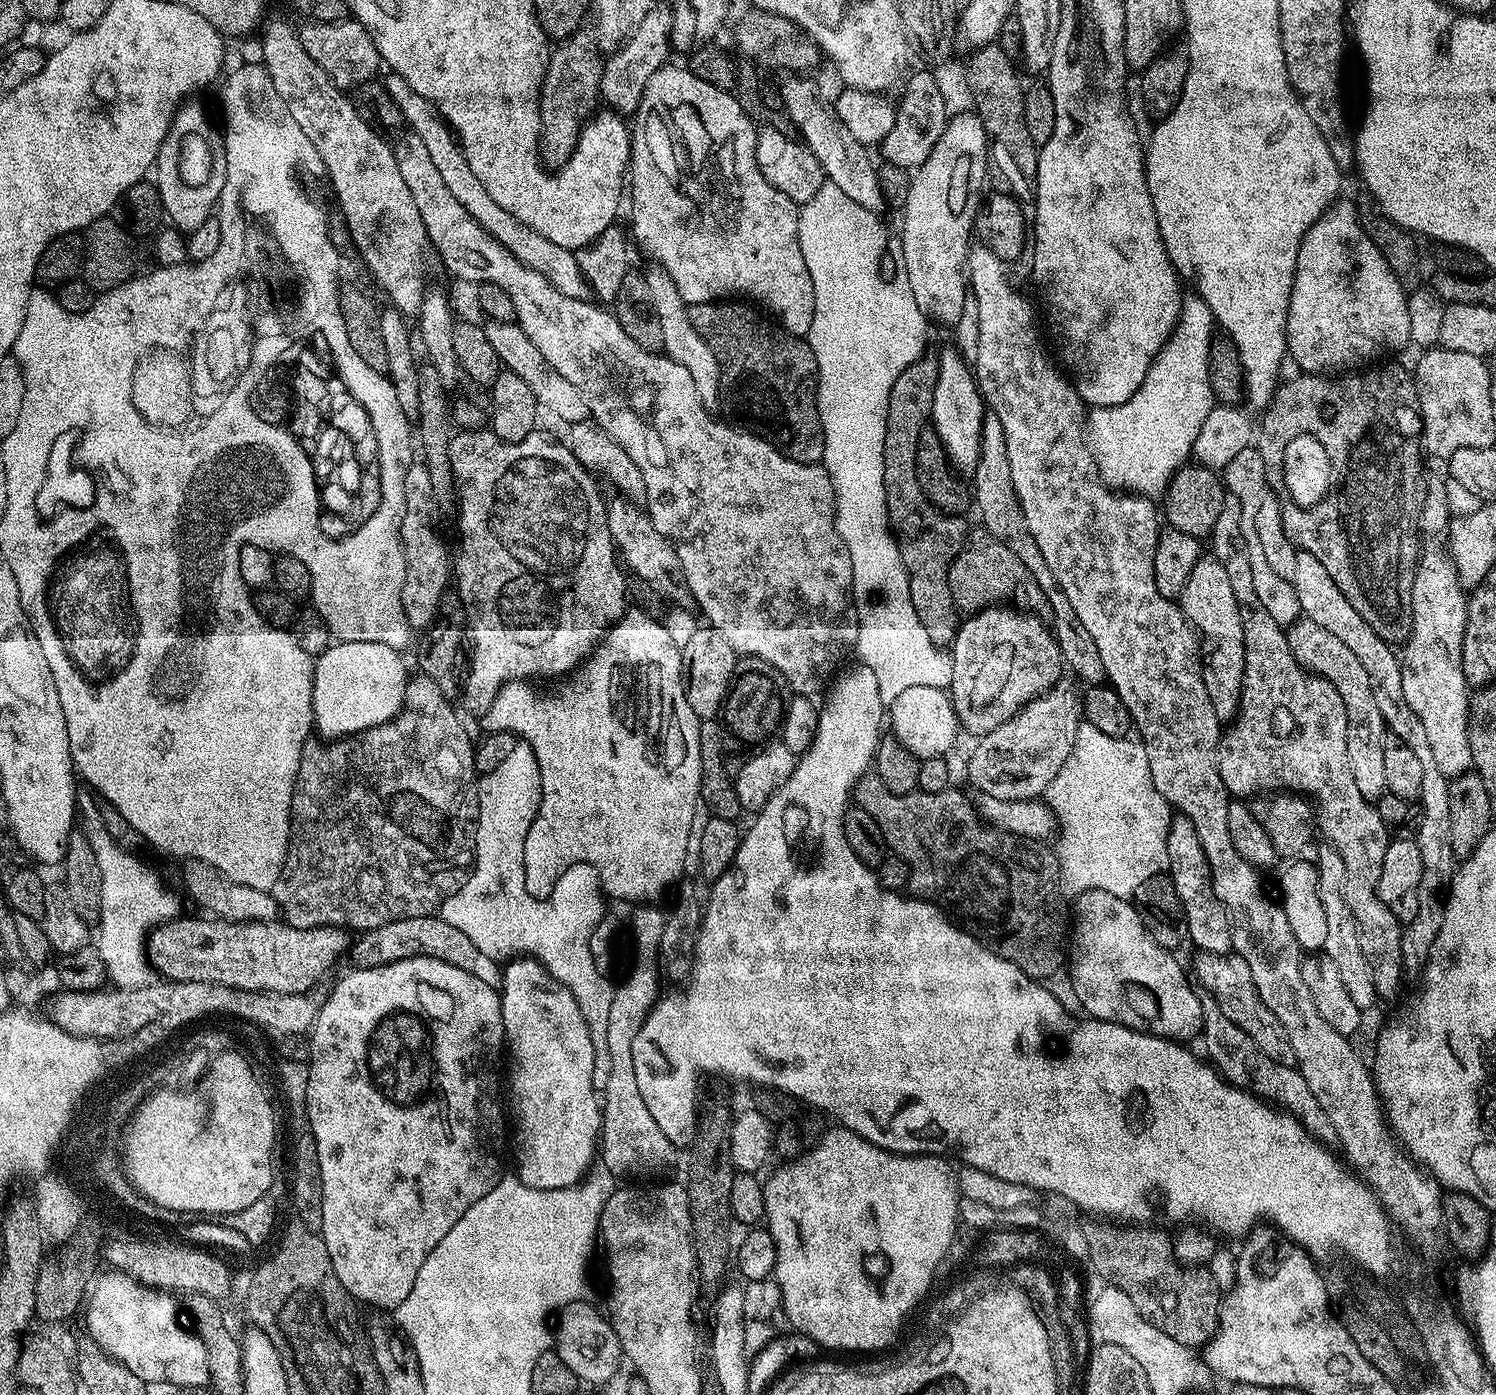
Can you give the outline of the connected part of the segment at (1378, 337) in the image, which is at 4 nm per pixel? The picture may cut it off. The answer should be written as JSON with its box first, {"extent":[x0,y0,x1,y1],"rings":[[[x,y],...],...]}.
{"extent":[1288,202,1409,374],"rings":[[[1337,202],[1304,235],[1298,250],[1298,266],[1288,307],[1288,356],[1304,374],[1348,374],[1359,369],[1379,352],[1396,352],[1409,347],[1409,293],[1394,278],[1394,270],[1382,258],[1382,250],[1366,234],[1355,203]]]}

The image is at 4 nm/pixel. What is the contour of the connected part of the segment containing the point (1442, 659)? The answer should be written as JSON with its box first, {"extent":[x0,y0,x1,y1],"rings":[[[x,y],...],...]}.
{"extent":[1402,479,1472,778],"rings":[[[1429,479],[1426,484],[1424,494],[1424,502],[1420,508],[1420,523],[1418,525],[1419,535],[1422,537],[1422,547],[1418,552],[1416,562],[1416,577],[1414,578],[1414,586],[1412,587],[1412,637],[1409,638],[1407,644],[1402,648],[1402,694],[1406,694],[1406,702],[1410,702],[1410,710],[1414,710],[1414,714],[1418,714],[1419,720],[1422,722],[1423,728],[1426,729],[1426,738],[1430,741],[1430,750],[1434,754],[1434,762],[1438,765],[1438,770],[1442,770],[1442,774],[1449,778],[1460,776],[1463,772],[1472,768],[1472,755],[1470,754],[1470,742],[1468,741],[1468,701],[1470,699],[1470,689],[1466,678],[1462,674],[1462,642],[1464,641],[1464,630],[1466,628],[1466,618],[1468,617],[1468,602],[1466,599],[1465,585],[1460,583],[1460,569],[1456,567],[1452,560],[1452,554],[1448,551],[1446,545],[1448,542],[1448,526],[1450,523],[1450,501],[1448,499],[1448,485],[1442,479]]]}

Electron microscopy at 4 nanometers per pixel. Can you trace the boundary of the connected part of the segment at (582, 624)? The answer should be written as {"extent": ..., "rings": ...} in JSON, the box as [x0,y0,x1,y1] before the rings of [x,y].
{"extent":[450,430,630,718],"rings":[[[490,430],[457,431],[452,437],[450,446],[452,482],[458,504],[460,500],[460,517],[456,520],[456,528],[460,531],[460,545],[454,548],[454,588],[468,615],[470,633],[470,659],[468,676],[464,679],[462,689],[462,701],[464,700],[465,706],[476,715],[476,718],[483,717],[484,712],[490,710],[498,690],[511,680],[528,682],[533,679],[531,676],[560,678],[579,668],[581,663],[591,656],[592,649],[603,640],[605,632],[624,615],[626,611],[624,599],[628,600],[630,596],[626,582],[624,586],[626,572],[618,563],[618,549],[613,544],[608,529],[606,500],[605,497],[600,497],[600,492],[592,481],[593,473],[583,468],[578,458],[574,458],[574,454],[563,439],[555,440],[552,436],[543,436],[542,432],[540,430],[531,432],[521,440],[500,440]]]}

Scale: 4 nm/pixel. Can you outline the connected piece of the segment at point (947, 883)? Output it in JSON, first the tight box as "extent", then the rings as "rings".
{"extent":[854,774,1066,978],"rings":[[[866,774],[858,781],[854,789],[855,807],[866,810],[866,814],[870,814],[870,818],[874,818],[874,822],[878,822],[878,827],[882,829],[882,838],[886,838],[888,850],[891,855],[900,856],[910,866],[910,878],[908,879],[907,891],[913,897],[926,900],[930,904],[936,905],[941,912],[947,914],[959,927],[965,932],[976,937],[984,947],[989,948],[996,956],[1001,956],[1010,961],[1014,966],[1018,966],[1018,970],[1022,970],[1026,975],[1033,978],[1045,978],[1044,976],[1052,976],[1060,967],[1065,967],[1066,952],[1060,947],[1065,947],[1066,932],[1064,936],[1064,896],[1060,893],[1062,889],[1062,881],[1060,879],[1060,861],[1057,853],[1047,848],[1047,843],[1029,840],[1027,836],[1015,836],[1012,832],[1001,832],[987,823],[982,822],[978,815],[977,809],[963,796],[960,792],[955,792],[955,787],[949,786],[943,788],[941,792],[907,792],[899,796],[890,790],[886,790],[886,786],[882,786],[882,778],[878,778],[875,774]]]}

